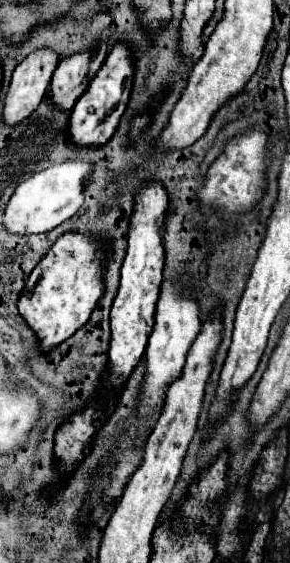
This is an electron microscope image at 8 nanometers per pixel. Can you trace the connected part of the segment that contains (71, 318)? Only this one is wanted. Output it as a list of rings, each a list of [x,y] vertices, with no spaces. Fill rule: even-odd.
[[[68,233],[56,241],[48,255],[30,273],[18,299],[18,311],[34,331],[40,353],[50,353],[50,349],[56,349],[88,321],[104,293],[102,247],[104,243],[96,237],[78,237],[78,233]]]

